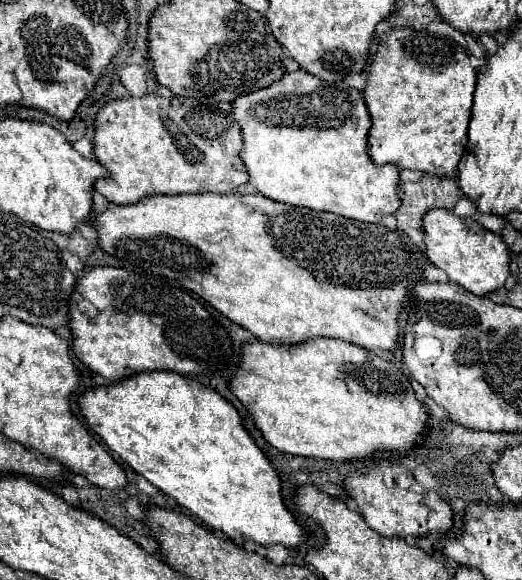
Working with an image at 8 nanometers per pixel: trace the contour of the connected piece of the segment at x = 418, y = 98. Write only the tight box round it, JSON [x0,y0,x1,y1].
[361,27,477,177]

